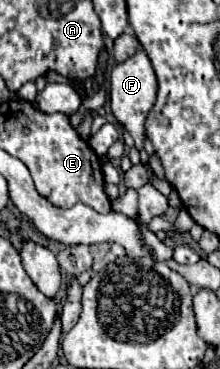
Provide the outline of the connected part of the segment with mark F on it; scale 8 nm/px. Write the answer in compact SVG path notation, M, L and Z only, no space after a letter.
M139 47L135 55L131 55L125 63L115 65L115 69L111 71L111 89L109 89L109 103L111 103L111 111L117 119L117 123L121 123L135 139L135 147L139 147L139 151L143 149L143 121L145 115L151 111L153 103L155 103L155 95L157 95L157 79L155 79L155 71L151 67L149 57L143 53L143 49Z

